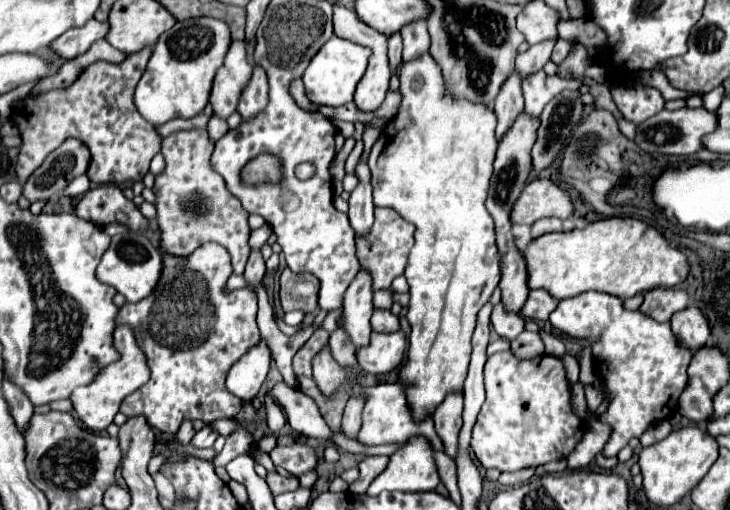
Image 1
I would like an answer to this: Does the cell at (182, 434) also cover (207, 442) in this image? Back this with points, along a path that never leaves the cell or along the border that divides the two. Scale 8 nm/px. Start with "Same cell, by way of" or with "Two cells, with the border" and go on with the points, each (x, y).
Two cells, with the border (191, 443), (193, 436), (195, 436), (195, 434), (199, 432), (199, 430), (202, 430), (206, 425)

